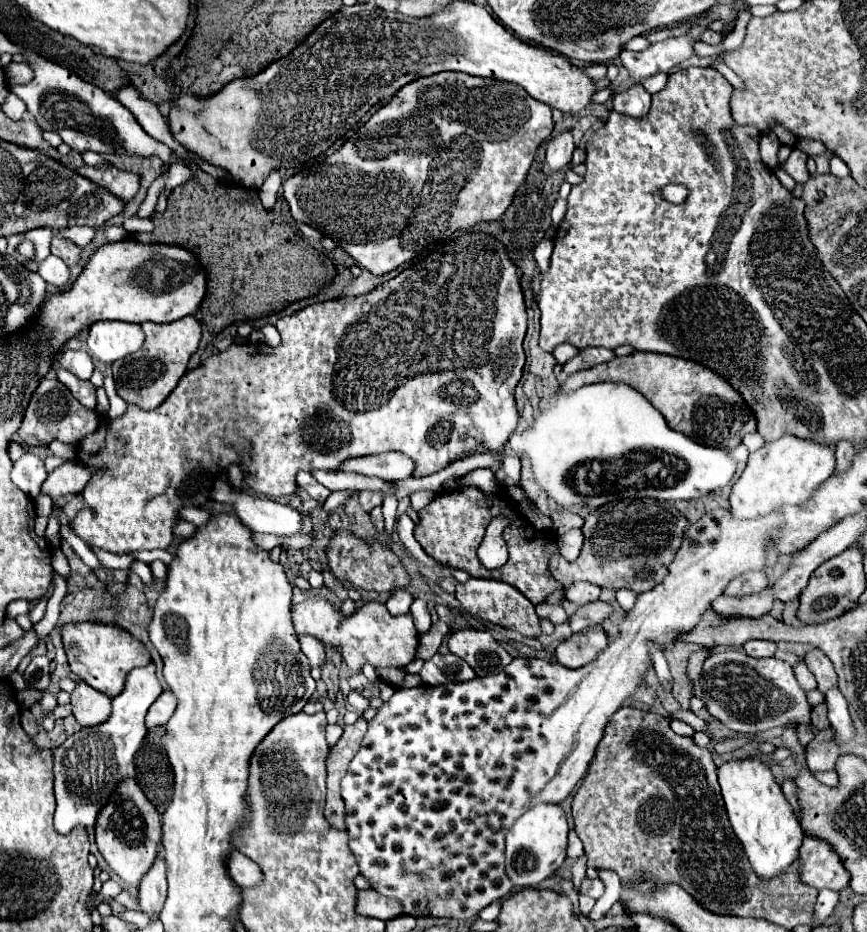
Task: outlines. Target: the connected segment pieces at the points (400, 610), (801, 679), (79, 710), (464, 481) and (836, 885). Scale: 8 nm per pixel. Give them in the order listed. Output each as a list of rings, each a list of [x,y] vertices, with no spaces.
[[[394,589],[392,591],[392,595],[390,595],[390,599],[386,601],[386,609],[390,611],[390,615],[404,615],[404,613],[408,613],[408,609],[410,609],[410,603],[412,603],[414,599],[412,599],[412,595],[406,591],[406,589]]]
[[[800,661],[800,663],[794,667],[794,673],[798,675],[798,683],[802,683],[802,687],[806,687],[806,691],[816,689],[816,679],[814,679],[814,675],[804,667],[804,661]]]
[[[84,681],[76,683],[76,689],[72,691],[72,713],[80,727],[94,727],[104,723],[110,717],[112,711],[112,699]]]
[[[474,469],[460,479],[460,487],[470,487],[470,485],[482,487],[482,491],[494,491],[496,477],[490,469]]]
[[[804,837],[802,847],[798,851],[798,863],[802,869],[800,881],[804,885],[816,889],[828,887],[832,891],[840,891],[848,887],[850,873],[842,867],[838,855],[834,855],[832,847],[826,841]]]

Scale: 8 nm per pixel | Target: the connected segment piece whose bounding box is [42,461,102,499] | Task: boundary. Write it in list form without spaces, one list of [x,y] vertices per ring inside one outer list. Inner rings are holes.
[[[68,461],[66,465],[58,467],[48,475],[46,483],[42,485],[42,491],[48,493],[52,499],[58,499],[68,493],[80,493],[96,471],[102,471],[102,469],[88,469],[74,461]]]

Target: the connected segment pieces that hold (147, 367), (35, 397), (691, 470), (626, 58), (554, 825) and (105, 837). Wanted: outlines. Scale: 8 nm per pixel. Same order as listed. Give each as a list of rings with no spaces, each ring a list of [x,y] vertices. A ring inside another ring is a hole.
[[[184,317],[172,323],[152,323],[146,321],[142,325],[146,333],[146,341],[140,351],[122,357],[112,363],[116,393],[130,405],[138,405],[140,409],[152,411],[164,403],[164,399],[178,385],[180,377],[186,373],[190,357],[198,351],[202,339],[202,327],[196,317]]]
[[[44,377],[40,381],[40,385],[36,387],[36,391],[32,393],[32,397],[30,397],[30,403],[24,411],[24,419],[22,419],[20,429],[18,429],[18,437],[28,447],[34,447],[34,445],[36,447],[46,447],[54,439],[58,439],[62,443],[76,445],[86,435],[94,433],[98,429],[98,425],[100,425],[100,415],[96,411],[82,407],[70,395],[70,391],[62,383],[58,383],[56,379]]]
[[[594,383],[576,389],[574,393],[558,395],[554,407],[544,411],[528,431],[510,435],[508,445],[518,455],[528,455],[538,485],[552,497],[560,509],[578,511],[582,505],[598,509],[618,499],[660,499],[660,501],[690,501],[710,491],[726,487],[736,471],[736,461],[748,459],[748,449],[740,443],[734,451],[704,447],[688,435],[668,427],[664,415],[626,383]]]
[[[690,35],[680,37],[668,37],[660,43],[648,45],[644,51],[623,50],[620,53],[622,67],[630,71],[630,77],[634,83],[640,83],[642,77],[660,73],[660,71],[672,71],[678,63],[690,59],[694,51],[694,39]]]
[[[536,805],[526,811],[506,835],[506,873],[518,887],[538,885],[540,881],[554,875],[564,863],[568,847],[568,823],[560,805]]]
[[[124,779],[114,795],[106,801],[106,805],[100,809],[96,819],[96,845],[102,853],[102,857],[108,861],[112,871],[128,885],[136,887],[142,879],[142,875],[150,869],[154,863],[158,851],[160,851],[160,813],[156,807],[148,801],[148,797],[142,793],[138,783],[134,779]]]

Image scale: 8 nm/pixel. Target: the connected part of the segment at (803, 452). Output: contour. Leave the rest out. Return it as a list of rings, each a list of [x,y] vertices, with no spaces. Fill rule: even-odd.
[[[782,435],[780,439],[766,443],[758,451],[750,453],[744,473],[732,485],[730,511],[736,519],[758,519],[784,505],[798,505],[810,499],[810,491],[828,479],[836,469],[836,447],[822,445],[810,439],[794,435]]]

